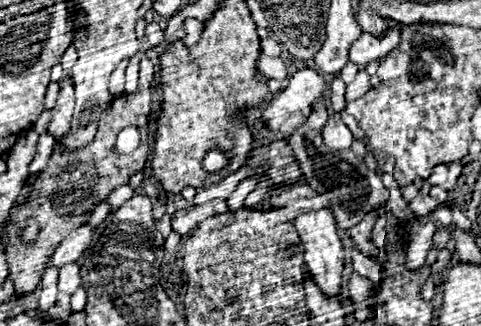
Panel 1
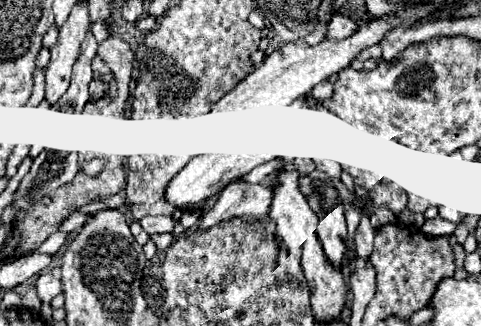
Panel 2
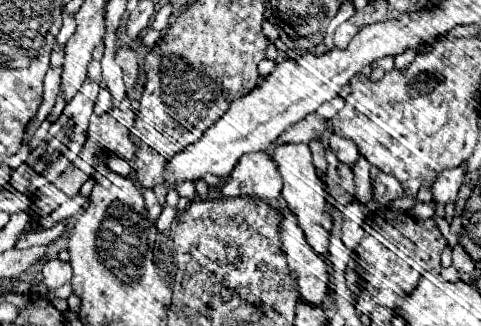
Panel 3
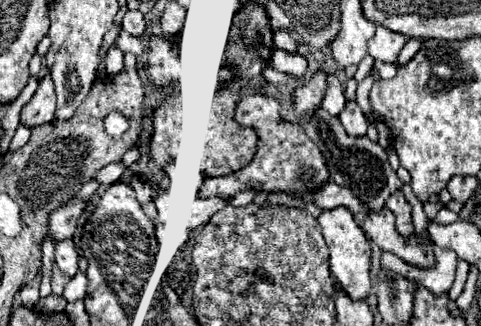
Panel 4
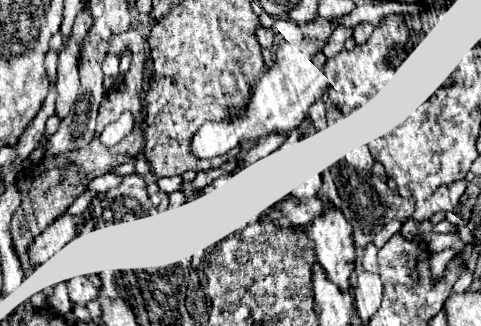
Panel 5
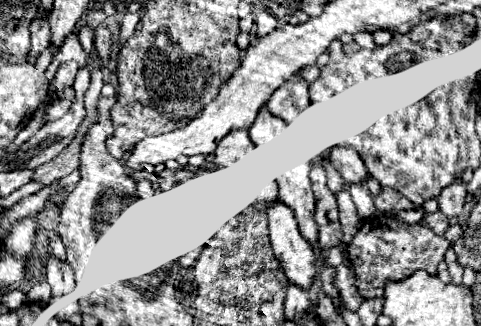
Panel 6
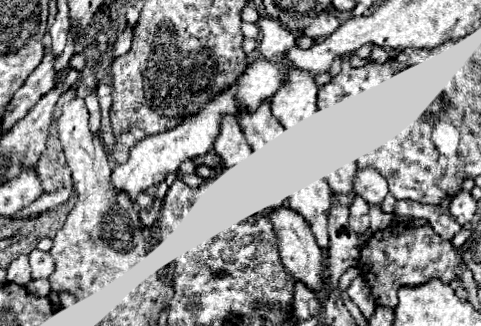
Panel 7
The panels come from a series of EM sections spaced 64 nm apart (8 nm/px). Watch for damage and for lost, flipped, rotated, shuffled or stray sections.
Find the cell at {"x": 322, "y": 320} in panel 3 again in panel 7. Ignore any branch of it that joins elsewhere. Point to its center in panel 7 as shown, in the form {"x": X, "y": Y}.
{"x": 305, "y": 303}

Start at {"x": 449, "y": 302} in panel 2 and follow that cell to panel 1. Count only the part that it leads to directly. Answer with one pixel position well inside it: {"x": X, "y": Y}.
{"x": 476, "y": 301}

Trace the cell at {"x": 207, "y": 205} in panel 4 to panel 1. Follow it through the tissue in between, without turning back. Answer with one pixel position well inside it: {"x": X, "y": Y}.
{"x": 184, "y": 221}

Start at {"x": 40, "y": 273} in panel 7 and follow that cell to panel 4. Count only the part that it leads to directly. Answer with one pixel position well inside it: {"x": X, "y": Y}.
{"x": 67, "y": 256}

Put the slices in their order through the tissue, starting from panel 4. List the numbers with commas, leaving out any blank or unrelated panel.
4, 1, 5, 2, 3, 6, 7

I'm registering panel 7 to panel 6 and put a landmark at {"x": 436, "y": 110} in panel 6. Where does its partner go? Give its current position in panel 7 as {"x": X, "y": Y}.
{"x": 456, "y": 129}

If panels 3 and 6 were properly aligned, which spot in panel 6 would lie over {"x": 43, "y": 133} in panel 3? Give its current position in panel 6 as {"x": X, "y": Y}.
{"x": 43, "y": 126}

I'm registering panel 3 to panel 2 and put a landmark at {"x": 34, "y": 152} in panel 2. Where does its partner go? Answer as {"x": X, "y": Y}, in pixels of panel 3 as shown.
{"x": 49, "y": 124}

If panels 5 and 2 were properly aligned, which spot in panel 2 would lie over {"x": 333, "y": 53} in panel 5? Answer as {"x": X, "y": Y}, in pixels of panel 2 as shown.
{"x": 345, "y": 73}

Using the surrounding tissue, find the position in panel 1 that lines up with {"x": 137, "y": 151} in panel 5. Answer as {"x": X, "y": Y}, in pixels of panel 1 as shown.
{"x": 137, "y": 168}

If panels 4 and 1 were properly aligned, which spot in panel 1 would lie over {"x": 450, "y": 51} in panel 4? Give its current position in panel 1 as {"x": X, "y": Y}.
{"x": 436, "y": 37}

